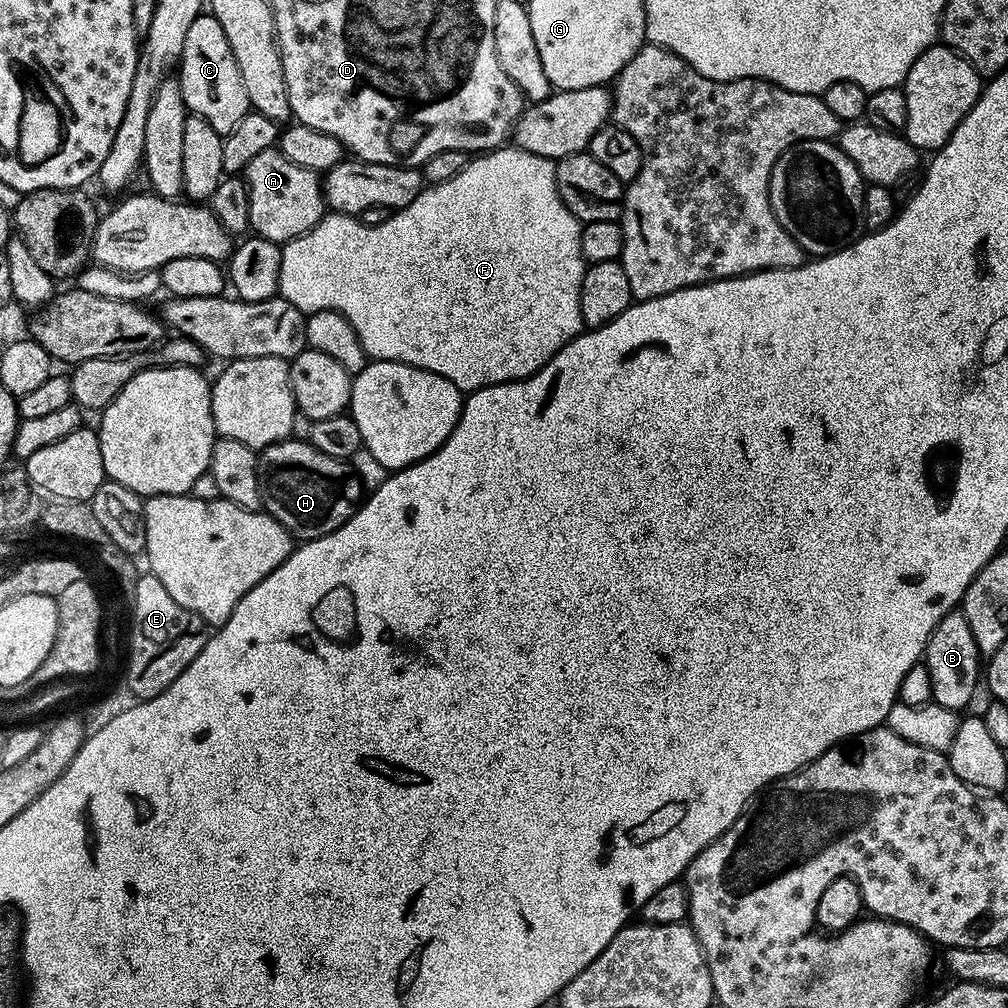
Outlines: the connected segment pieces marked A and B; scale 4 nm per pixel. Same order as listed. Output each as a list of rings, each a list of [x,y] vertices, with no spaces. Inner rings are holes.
[[[279,147],[262,150],[247,166],[250,228],[253,233],[278,245],[298,238],[312,229],[326,214],[321,177],[306,166],[286,158]]]
[[[963,611],[947,612],[934,626],[928,644],[924,647],[922,662],[930,670],[932,700],[943,708],[961,710],[976,696],[976,687],[982,684],[982,653],[974,642],[974,630],[966,622]]]

